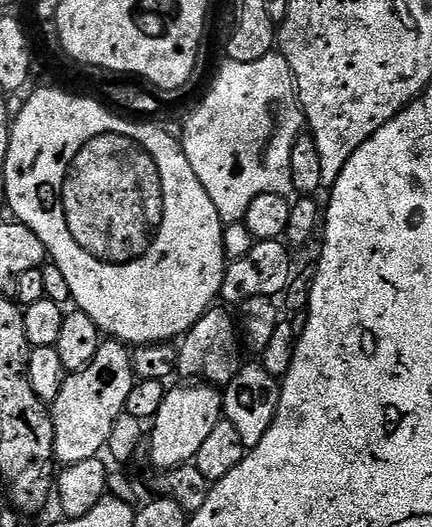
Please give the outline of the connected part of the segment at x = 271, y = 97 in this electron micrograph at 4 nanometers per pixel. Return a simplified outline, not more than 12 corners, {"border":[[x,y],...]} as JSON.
{"border":[[279,53],[224,61],[184,152],[225,224],[289,190],[306,127]]}

